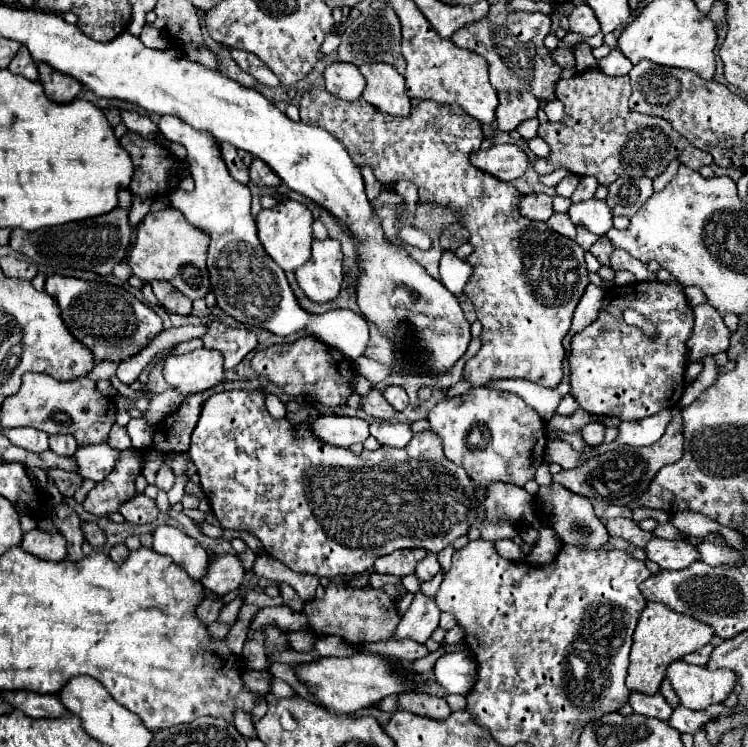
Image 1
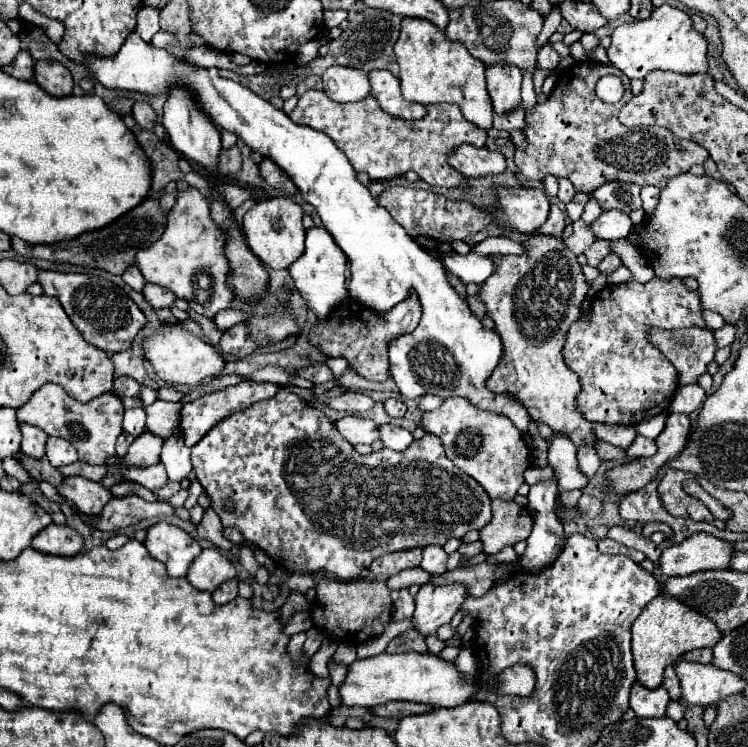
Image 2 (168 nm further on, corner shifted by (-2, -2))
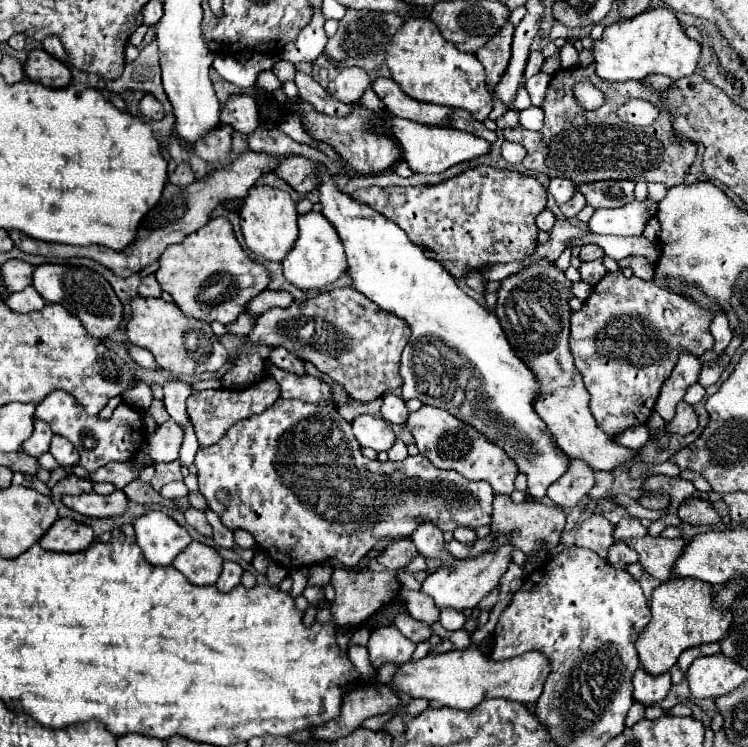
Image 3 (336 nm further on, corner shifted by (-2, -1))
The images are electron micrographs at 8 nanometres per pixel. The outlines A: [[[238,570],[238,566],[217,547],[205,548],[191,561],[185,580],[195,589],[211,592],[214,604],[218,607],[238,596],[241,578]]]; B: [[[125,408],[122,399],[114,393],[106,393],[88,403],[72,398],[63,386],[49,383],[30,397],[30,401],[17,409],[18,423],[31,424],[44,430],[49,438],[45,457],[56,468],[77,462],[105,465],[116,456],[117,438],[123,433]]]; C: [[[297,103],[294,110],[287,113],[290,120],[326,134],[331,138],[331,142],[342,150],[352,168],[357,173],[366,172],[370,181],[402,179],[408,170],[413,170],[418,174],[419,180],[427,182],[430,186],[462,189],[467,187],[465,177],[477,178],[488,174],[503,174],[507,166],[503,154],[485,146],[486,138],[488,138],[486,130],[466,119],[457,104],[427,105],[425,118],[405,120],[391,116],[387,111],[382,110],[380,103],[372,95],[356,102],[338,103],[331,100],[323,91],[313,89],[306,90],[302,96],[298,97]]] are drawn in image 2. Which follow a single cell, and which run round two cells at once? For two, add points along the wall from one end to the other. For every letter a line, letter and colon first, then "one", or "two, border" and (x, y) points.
A: two, border (238, 574), (224, 581), (211, 593)
B: two, border (49, 437), (56, 436), (69, 441), (79, 458)
C: two, border (484, 146), (460, 143), (446, 156), (448, 164), (464, 177)

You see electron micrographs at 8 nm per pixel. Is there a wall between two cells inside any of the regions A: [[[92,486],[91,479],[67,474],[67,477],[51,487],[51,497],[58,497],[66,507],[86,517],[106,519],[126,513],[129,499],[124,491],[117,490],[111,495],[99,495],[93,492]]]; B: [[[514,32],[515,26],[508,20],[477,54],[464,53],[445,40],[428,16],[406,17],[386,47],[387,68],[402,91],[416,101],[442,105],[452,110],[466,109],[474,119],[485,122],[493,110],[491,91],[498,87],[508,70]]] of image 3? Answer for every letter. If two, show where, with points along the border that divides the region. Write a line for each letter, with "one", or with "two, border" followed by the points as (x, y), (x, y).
A: two, border (92, 492), (85, 492), (79, 495), (66, 494), (60, 498)
B: two, border (476, 54), (475, 56), (484, 70), (486, 87), (490, 91)

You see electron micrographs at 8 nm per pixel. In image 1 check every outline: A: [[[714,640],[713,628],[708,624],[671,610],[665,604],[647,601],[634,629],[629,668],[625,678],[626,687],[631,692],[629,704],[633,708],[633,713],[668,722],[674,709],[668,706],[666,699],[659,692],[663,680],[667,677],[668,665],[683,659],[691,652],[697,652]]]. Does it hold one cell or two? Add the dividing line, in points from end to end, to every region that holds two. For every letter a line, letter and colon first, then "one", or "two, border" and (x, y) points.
A: two, border (658, 690), (656, 693), (651, 694), (638, 691), (631, 693)

